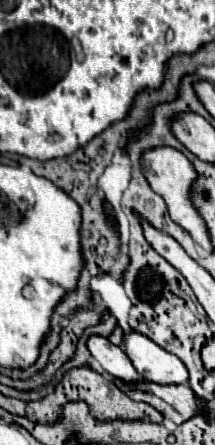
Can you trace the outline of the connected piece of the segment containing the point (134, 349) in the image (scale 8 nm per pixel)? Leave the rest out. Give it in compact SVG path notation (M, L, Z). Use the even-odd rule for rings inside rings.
M129 332L125 334L125 342L121 348L127 352L127 356L131 356L131 362L135 364L137 372L143 372L149 382L169 386L185 384L189 380L185 364L157 344L151 344L147 336Z

